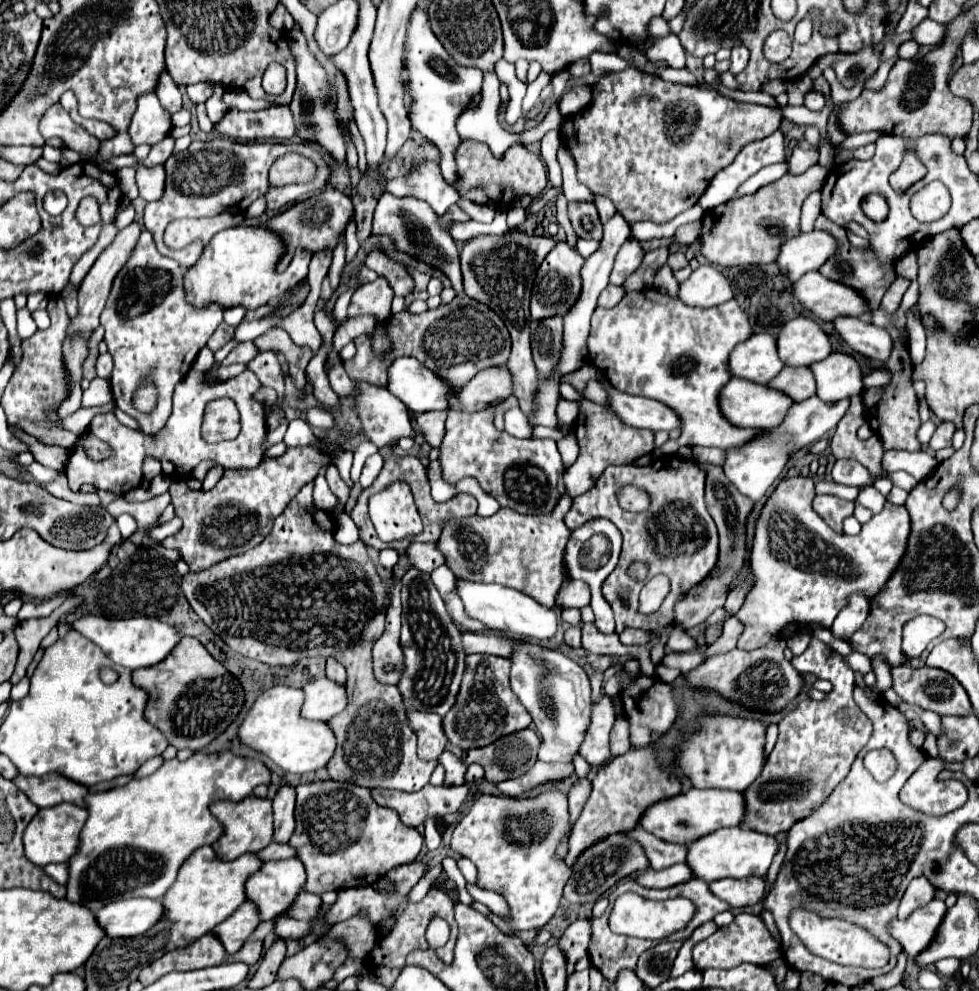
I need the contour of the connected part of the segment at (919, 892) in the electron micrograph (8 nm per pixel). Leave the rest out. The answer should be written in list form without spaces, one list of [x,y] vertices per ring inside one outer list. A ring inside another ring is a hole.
[[[916,877],[910,881],[904,897],[900,899],[900,907],[898,907],[898,917],[908,917],[916,907],[926,905],[928,901],[934,899],[936,889],[928,883],[926,877]]]

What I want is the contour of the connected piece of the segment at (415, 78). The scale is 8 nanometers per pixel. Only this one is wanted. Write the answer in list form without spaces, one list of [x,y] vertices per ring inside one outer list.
[[[422,7],[414,9],[410,15],[408,37],[404,43],[404,67],[408,71],[408,85],[410,85],[410,109],[408,117],[412,129],[422,133],[424,139],[432,141],[440,149],[440,165],[442,175],[448,185],[458,183],[458,165],[454,161],[454,153],[462,143],[460,135],[454,135],[454,123],[462,109],[480,93],[482,89],[482,71],[478,69],[464,69],[446,53],[434,31],[428,23],[428,13]]]

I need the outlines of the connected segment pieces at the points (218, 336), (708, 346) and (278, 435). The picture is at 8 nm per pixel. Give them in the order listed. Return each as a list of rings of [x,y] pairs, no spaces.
[[[222,323],[222,325],[218,325],[218,329],[212,333],[212,337],[210,337],[210,341],[206,343],[206,347],[212,349],[212,351],[218,351],[222,345],[226,345],[226,343],[232,339],[232,335],[234,335],[234,327]]]
[[[652,287],[652,289],[626,293],[626,297],[612,309],[596,307],[592,315],[592,331],[588,337],[588,357],[616,389],[632,395],[656,399],[668,405],[680,417],[682,435],[676,440],[669,439],[661,447],[655,448],[653,455],[656,458],[674,455],[682,446],[702,445],[702,447],[728,449],[750,441],[756,433],[756,429],[732,427],[718,411],[718,393],[730,381],[728,355],[738,343],[746,341],[750,335],[752,329],[748,317],[734,299],[710,309],[698,309],[698,307],[684,305],[676,297],[666,297],[664,293],[658,293]]]
[[[284,418],[278,429],[274,429],[274,431],[270,431],[270,433],[268,433],[268,441],[264,443],[264,449],[268,449],[270,445],[274,445],[274,443],[278,443],[278,441],[282,441],[282,439],[284,439],[288,423],[289,420]]]

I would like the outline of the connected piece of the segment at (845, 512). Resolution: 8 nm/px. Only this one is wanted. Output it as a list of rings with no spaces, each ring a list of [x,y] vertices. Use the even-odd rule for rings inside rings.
[[[816,495],[814,511],[836,531],[842,533],[842,521],[854,513],[854,503],[832,495]]]

